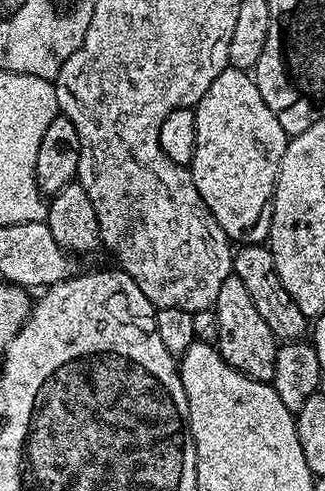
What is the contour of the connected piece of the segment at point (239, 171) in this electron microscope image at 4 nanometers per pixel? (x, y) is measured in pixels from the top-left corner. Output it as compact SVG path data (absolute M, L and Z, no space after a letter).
M223 69L221 75L213 79L209 91L205 91L194 110L197 119L197 147L193 151L189 168L201 199L205 199L205 207L209 207L213 219L217 219L228 241L239 245L264 244L271 232L271 218L267 212L275 195L279 164L289 140L287 132L281 123L277 123L277 115L265 107L265 99L261 99L261 91L257 91L254 76L242 69Z

